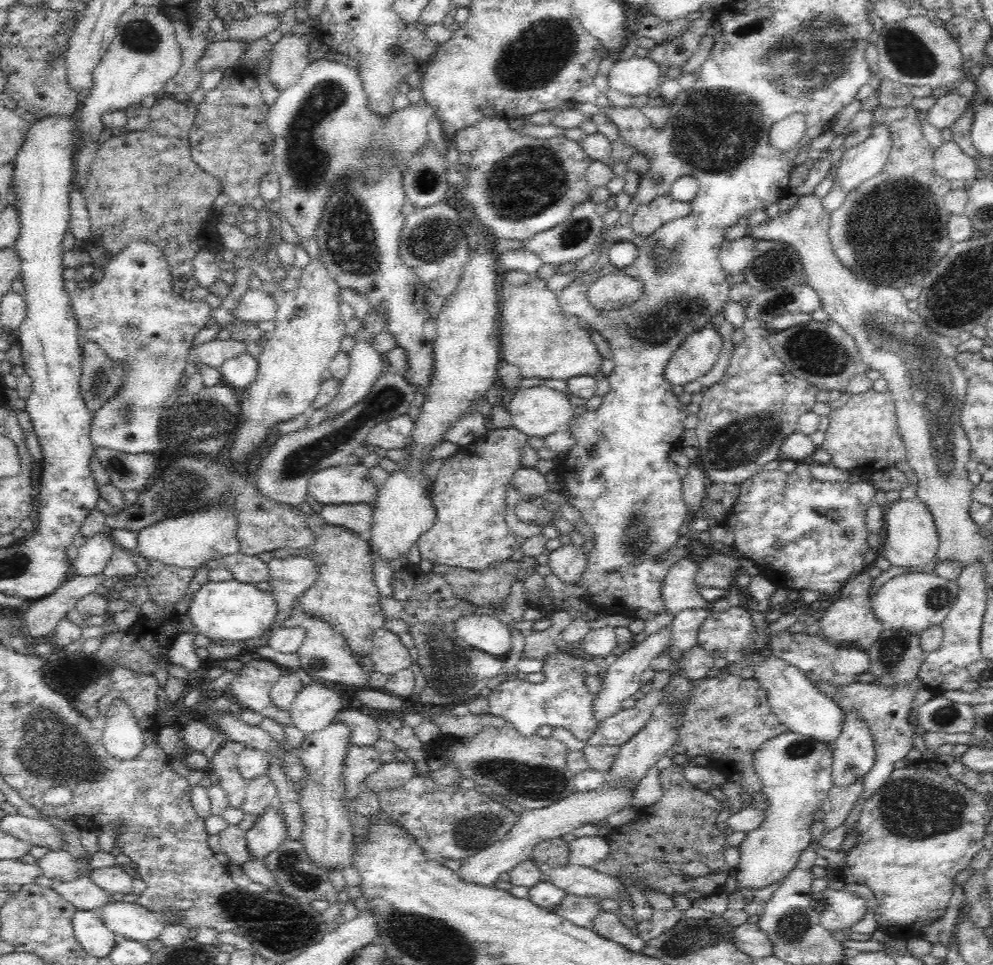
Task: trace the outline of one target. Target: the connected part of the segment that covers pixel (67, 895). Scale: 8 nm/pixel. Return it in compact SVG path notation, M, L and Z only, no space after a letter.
M89 875L71 881L55 882L52 889L80 911L100 911L111 902L111 894L99 888Z

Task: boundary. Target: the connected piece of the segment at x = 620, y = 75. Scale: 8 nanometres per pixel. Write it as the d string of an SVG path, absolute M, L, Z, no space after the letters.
M630 52L616 55L616 61L607 74L610 88L626 94L640 96L640 102L648 92L653 95L660 90L660 69L650 57L640 58Z

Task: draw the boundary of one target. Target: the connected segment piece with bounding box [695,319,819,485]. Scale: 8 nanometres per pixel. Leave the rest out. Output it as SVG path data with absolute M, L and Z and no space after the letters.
M746 319L741 328L744 332L743 342L735 345L723 377L702 393L700 411L696 414L698 425L695 434L699 452L697 461L704 469L707 480L721 485L726 482L741 485L765 464L779 459L782 443L797 431L800 416L812 411L819 391L806 380L791 375L784 363L774 356L767 341L769 332L765 322Z

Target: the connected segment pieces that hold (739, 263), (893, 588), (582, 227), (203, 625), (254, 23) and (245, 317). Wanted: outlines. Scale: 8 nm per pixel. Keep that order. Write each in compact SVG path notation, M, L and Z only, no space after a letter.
M744 235L734 241L724 241L719 252L719 263L726 275L733 277L748 268L755 252L756 240Z
M906 571L890 578L872 598L874 615L884 630L897 633L904 630L909 634L922 634L930 626L941 626L950 614L957 597L956 581L944 579L933 572Z
M591 201L582 202L574 208L570 218L554 228L544 230L534 234L532 238L524 241L524 248L540 257L543 264L563 265L573 264L577 260L588 256L592 252L595 244L599 241L602 234L602 228L605 226L598 214L596 214L597 205Z
M233 577L219 582L208 580L191 597L188 612L200 641L225 645L260 638L263 631L274 624L277 605L272 591L260 590L255 584L246 584Z
M260 14L255 16L236 19L230 24L225 24L224 39L243 40L243 42L252 42L270 34L279 26L279 17L281 14Z
M249 288L240 297L237 307L231 313L236 318L236 322L247 324L247 326L274 320L277 313L276 299L270 292Z

